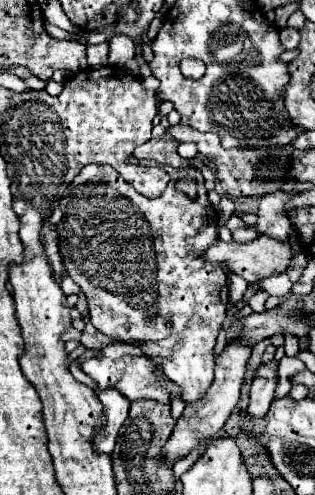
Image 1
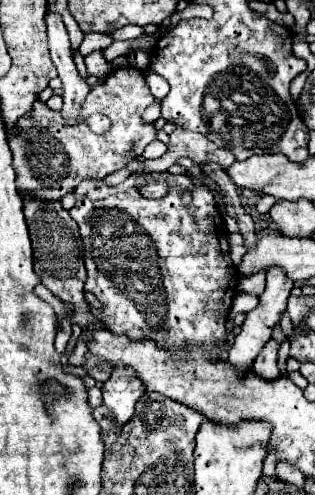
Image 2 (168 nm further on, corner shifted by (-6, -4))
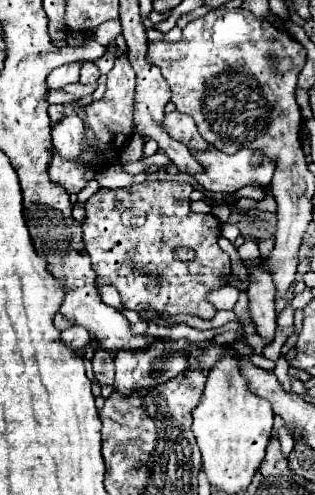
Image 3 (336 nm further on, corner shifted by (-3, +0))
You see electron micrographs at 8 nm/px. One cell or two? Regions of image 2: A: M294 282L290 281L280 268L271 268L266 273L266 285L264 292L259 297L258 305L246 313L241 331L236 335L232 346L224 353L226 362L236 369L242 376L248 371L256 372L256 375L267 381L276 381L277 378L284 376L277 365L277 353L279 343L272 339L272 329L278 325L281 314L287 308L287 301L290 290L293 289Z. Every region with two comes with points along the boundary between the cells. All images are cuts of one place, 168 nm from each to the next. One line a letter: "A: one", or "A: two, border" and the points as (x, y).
A: two, border (271, 337), (253, 360), (251, 369)

